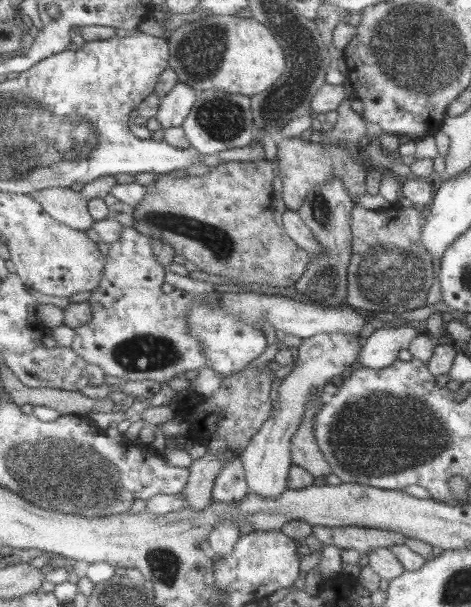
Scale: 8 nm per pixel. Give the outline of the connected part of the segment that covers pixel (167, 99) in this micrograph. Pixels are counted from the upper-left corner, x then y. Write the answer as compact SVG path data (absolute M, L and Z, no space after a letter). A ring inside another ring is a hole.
M179 81L175 84L175 87L162 98L159 107L157 119L163 130L183 125L183 121L194 107L195 100L198 99L197 94L190 85Z

